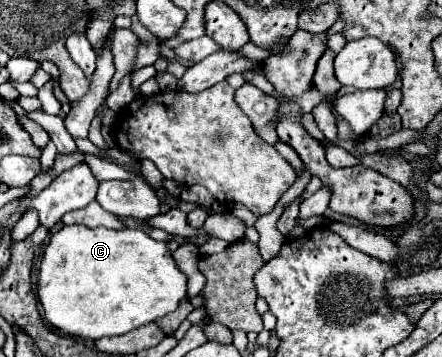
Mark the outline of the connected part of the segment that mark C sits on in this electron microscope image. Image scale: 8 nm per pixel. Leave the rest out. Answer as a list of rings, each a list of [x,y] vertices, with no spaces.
[[[70,225],[52,235],[44,249],[38,271],[38,299],[44,307],[44,317],[56,329],[84,339],[102,339],[108,335],[124,335],[136,327],[148,325],[158,317],[176,311],[186,299],[188,277],[178,269],[164,241],[154,241],[142,229],[106,229]]]

